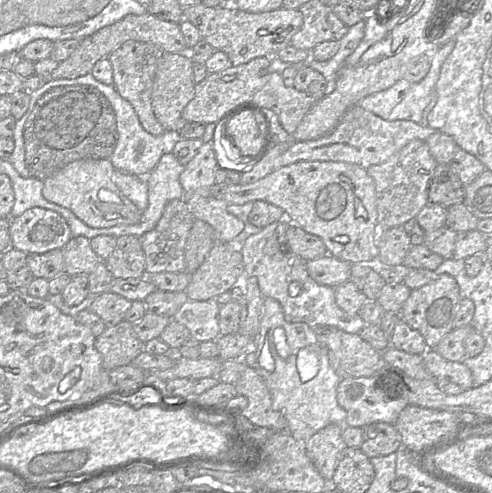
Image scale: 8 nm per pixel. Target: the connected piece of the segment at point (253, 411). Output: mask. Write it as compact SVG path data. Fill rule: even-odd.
M247 367L234 384L238 395L248 400L241 414L256 426L273 431L287 431L285 417L272 408L270 391L261 376L253 368Z

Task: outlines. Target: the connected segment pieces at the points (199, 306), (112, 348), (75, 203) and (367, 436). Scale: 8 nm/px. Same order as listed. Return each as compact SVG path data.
M216 299L188 300L175 313L172 320L185 326L189 330L191 338L199 343L215 341L220 336L219 310L220 306Z
M125 320L107 327L95 340L105 371L131 364L143 352L144 344L136 336L134 325Z
M110 159L73 161L43 181L43 196L70 209L79 220L92 228L136 224L142 212L119 190L113 181L114 170Z
M376 422L364 427L360 449L369 458L387 456L402 447L401 436L393 424Z

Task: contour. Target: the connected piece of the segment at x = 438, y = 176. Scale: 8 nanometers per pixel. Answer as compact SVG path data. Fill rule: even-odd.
M437 165L428 188L428 201L446 209L462 203L466 187L450 165Z

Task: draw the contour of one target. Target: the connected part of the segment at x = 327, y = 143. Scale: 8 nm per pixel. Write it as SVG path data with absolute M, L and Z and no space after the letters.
M355 105L341 117L335 128L323 137L293 141L275 160L275 169L302 161L335 161L356 164L364 169L385 162L413 140L425 141L434 129L407 120L390 121Z

